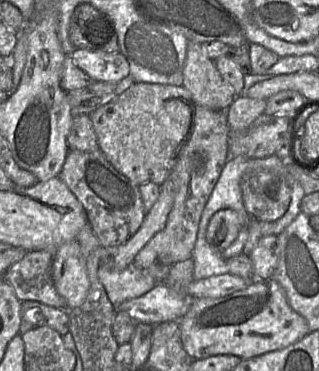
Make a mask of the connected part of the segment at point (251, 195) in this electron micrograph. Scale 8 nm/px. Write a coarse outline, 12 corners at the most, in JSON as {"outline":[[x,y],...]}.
{"outline":[[267,169],[247,171],[245,209],[275,222],[291,202],[287,183]]}

